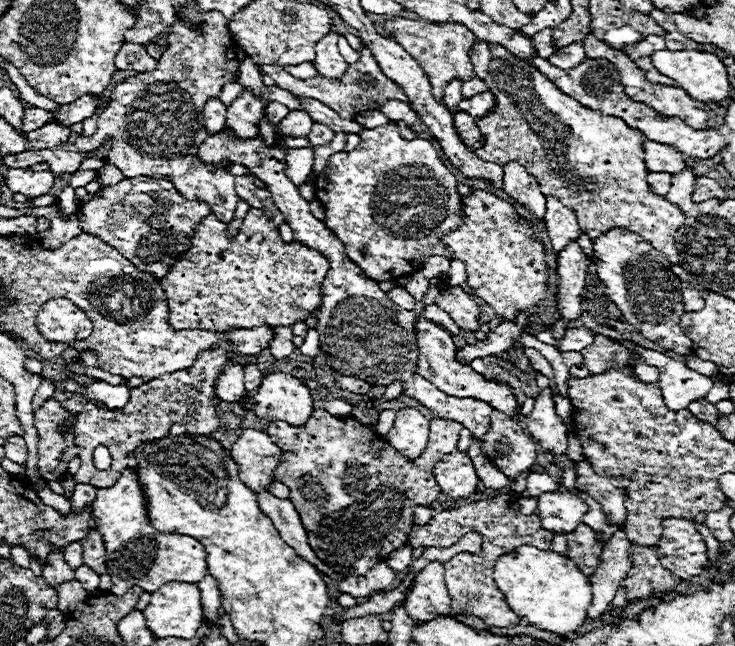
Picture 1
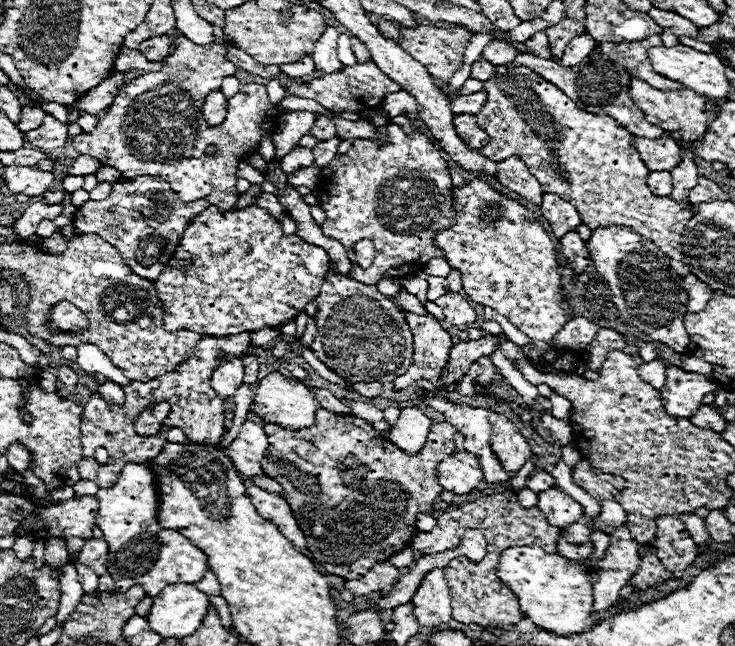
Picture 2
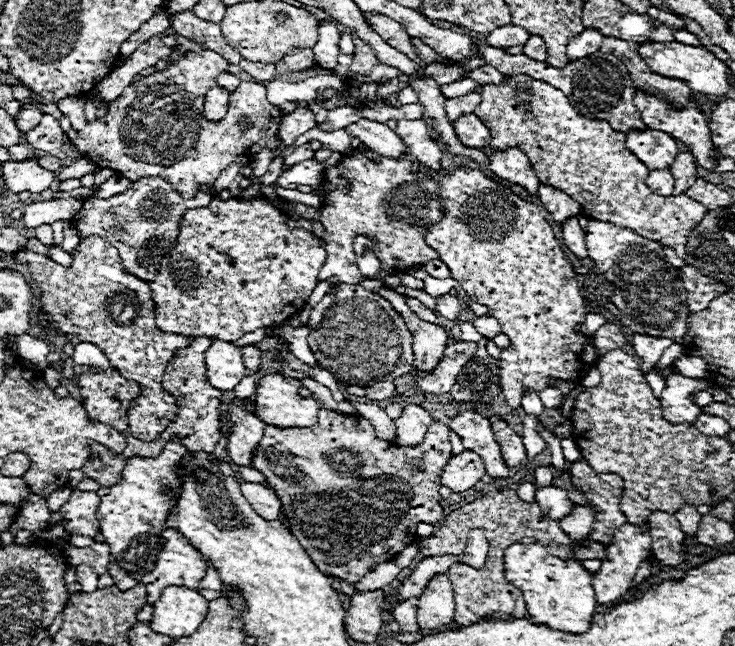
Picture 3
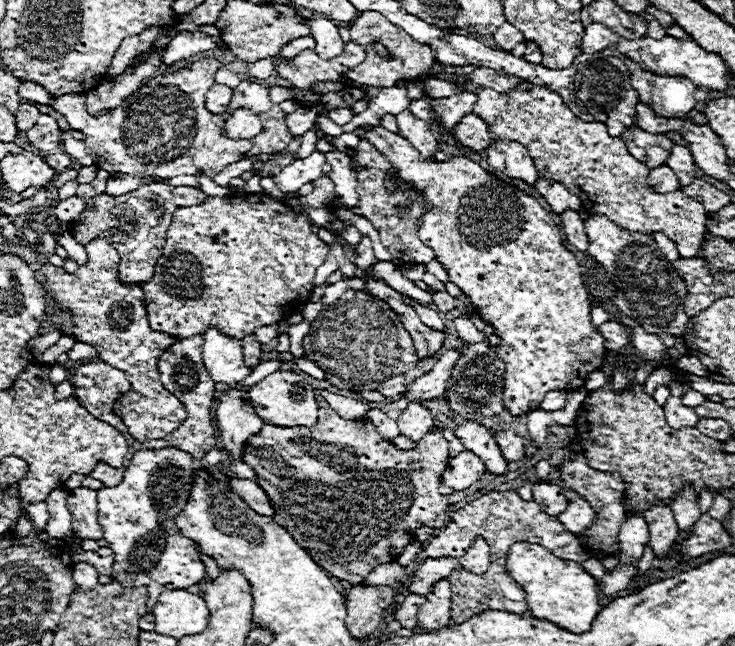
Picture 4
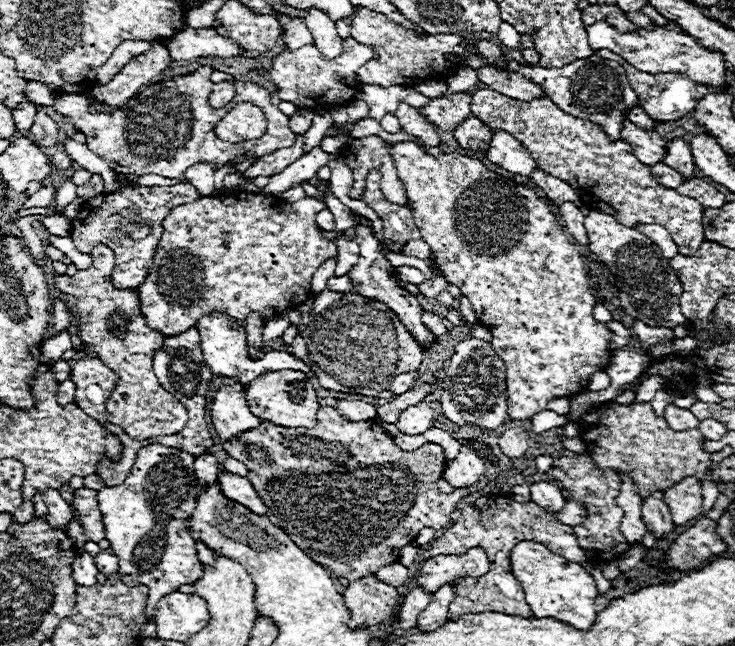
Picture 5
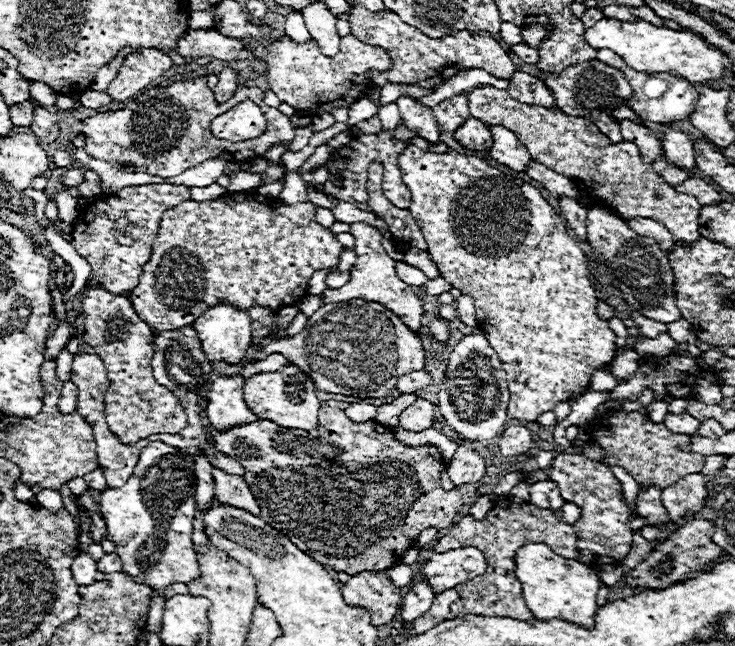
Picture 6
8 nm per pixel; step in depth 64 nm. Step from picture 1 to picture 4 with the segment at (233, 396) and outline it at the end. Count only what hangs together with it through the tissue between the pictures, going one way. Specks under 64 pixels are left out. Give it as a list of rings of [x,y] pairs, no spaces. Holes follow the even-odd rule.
[[[210,326],[202,334],[202,338],[204,338],[204,346],[202,346],[204,364],[214,382],[226,382],[226,384],[236,382],[238,384],[254,372],[254,368],[244,364],[240,338],[222,334],[216,326]]]

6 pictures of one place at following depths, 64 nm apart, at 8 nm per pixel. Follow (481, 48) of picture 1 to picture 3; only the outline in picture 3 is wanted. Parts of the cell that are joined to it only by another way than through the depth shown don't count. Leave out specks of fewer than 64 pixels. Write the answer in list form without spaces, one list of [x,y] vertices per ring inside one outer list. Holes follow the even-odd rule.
[[[480,66],[480,68],[476,68],[468,78],[472,78],[472,80],[476,80],[480,86],[486,86],[486,84],[506,84],[506,76],[504,74],[500,74],[496,68],[492,68],[492,66]]]

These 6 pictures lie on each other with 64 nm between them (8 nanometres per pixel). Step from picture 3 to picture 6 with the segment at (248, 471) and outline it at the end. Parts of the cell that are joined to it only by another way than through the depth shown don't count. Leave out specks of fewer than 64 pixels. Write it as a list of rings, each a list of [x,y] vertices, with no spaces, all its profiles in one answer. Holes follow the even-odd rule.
[[[218,456],[218,458],[210,458],[210,464],[220,470],[226,470],[228,474],[238,474],[238,476],[244,476],[244,468],[234,460],[234,458],[228,458],[228,456]]]

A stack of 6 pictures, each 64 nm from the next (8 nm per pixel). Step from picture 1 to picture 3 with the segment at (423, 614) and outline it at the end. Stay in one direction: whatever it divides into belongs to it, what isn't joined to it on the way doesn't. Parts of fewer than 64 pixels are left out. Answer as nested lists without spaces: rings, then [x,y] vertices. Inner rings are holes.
[[[436,576],[418,602],[418,626],[422,630],[448,628],[454,616],[454,598],[448,576]]]

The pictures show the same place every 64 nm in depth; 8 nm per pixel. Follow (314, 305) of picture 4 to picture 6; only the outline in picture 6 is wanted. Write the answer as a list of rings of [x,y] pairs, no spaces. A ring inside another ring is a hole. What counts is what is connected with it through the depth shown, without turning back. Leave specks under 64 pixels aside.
[[[356,222],[350,226],[348,230],[356,244],[354,244],[354,252],[358,256],[356,264],[352,266],[350,270],[350,282],[338,290],[324,290],[322,292],[322,302],[324,304],[338,304],[338,302],[346,302],[346,300],[354,300],[354,298],[360,298],[364,302],[378,302],[382,304],[384,308],[392,310],[400,320],[404,320],[404,324],[408,324],[408,328],[412,328],[414,332],[420,332],[422,328],[422,300],[410,290],[408,284],[404,284],[398,276],[396,276],[396,262],[386,254],[386,250],[382,248],[382,234],[366,224],[366,222]]]

